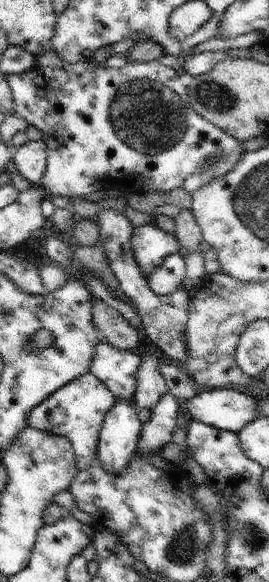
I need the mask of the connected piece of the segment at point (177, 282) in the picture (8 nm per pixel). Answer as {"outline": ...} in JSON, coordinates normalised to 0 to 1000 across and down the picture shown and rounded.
{"outline":[[[665,435],[613,440],[606,454],[539,474],[554,498],[576,507],[647,505],[680,491],[688,476],[691,455]]]}

